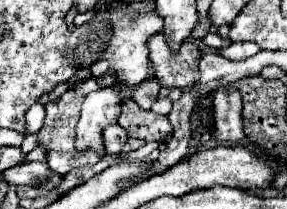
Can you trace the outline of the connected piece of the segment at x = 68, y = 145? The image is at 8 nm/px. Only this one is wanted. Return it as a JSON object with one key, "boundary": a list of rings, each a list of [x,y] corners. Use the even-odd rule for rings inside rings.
{"boundary":[[[90,77],[86,79],[84,83],[80,83],[78,87],[74,89],[68,89],[60,101],[56,103],[48,103],[46,105],[46,121],[42,125],[42,129],[38,131],[38,139],[40,139],[40,145],[44,145],[48,149],[48,165],[52,167],[52,171],[60,173],[60,175],[66,175],[68,171],[72,171],[74,167],[82,167],[82,165],[94,165],[101,158],[93,149],[86,150],[86,153],[78,153],[76,151],[76,123],[78,123],[78,115],[80,115],[80,105],[84,101],[84,97],[90,93],[90,91],[96,91],[96,89],[102,89],[102,85],[98,83],[96,77]]]}

